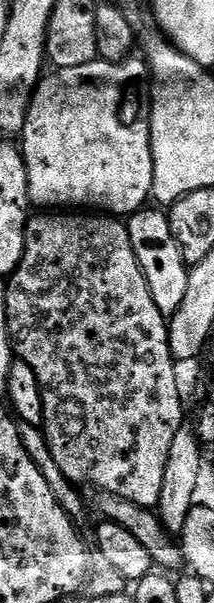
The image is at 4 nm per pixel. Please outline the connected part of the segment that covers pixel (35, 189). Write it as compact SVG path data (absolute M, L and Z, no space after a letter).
M98 57L94 63L87 65L79 65L75 69L57 69L52 73L54 75L46 74L41 82L37 85L37 92L33 94L33 103L29 107L29 112L25 118L25 128L21 130L19 136L19 146L21 154L25 156L25 164L27 165L27 177L29 178L29 197L31 205L37 209L88 209L91 211L100 211L113 217L128 217L135 212L142 210L146 204L150 202L153 194L153 150L151 149L151 113L153 112L153 92L151 90L151 72L149 70L148 62L144 58L130 57L121 63L109 63L105 59Z

